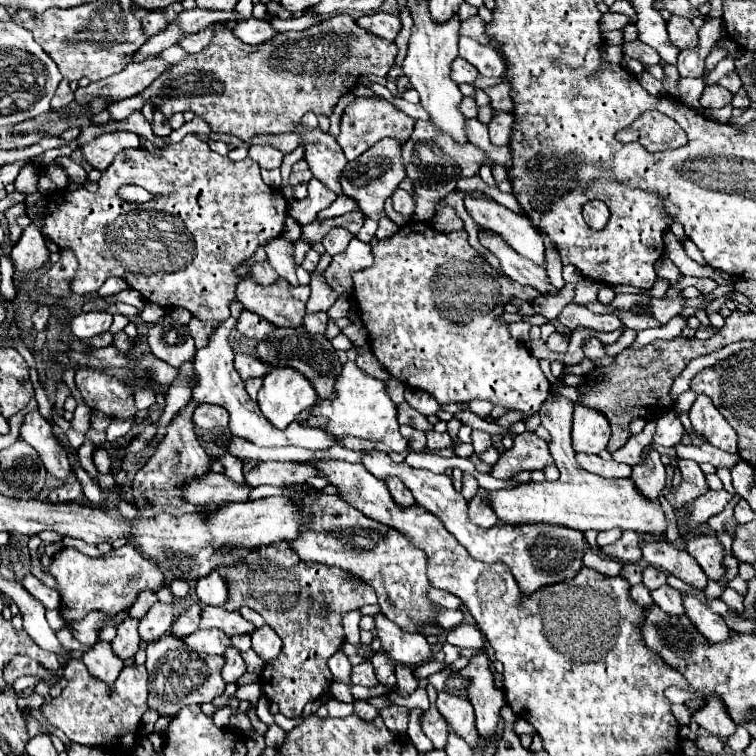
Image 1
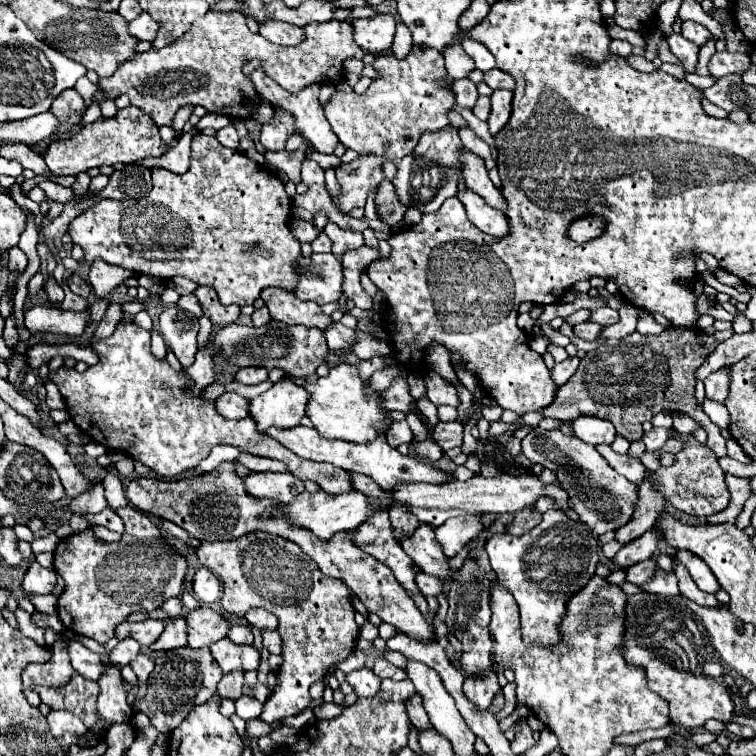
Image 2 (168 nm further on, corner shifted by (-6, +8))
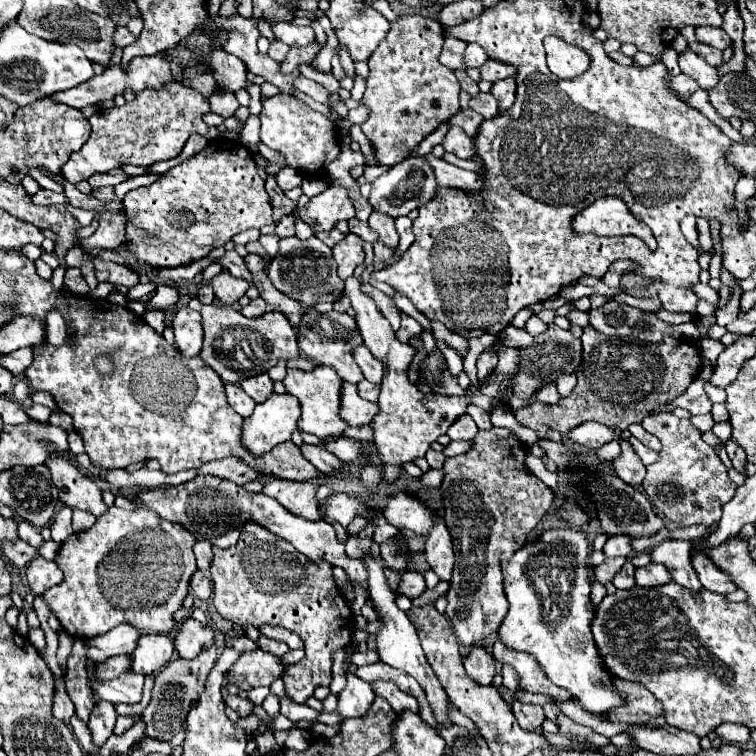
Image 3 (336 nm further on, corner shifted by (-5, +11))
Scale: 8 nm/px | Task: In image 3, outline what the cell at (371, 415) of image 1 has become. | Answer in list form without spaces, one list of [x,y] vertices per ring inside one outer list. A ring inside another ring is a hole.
[[[315,366],[313,370],[287,368],[287,376],[283,378],[283,386],[285,386],[287,394],[291,394],[299,400],[301,416],[297,420],[297,428],[301,432],[309,432],[319,438],[325,438],[331,434],[341,434],[347,428],[347,424],[339,418],[341,384],[343,384],[343,380],[335,374],[333,368],[327,368],[327,366]]]

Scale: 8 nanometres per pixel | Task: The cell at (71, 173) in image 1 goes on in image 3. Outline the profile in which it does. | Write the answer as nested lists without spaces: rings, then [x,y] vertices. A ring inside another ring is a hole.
[[[117,168],[117,170],[113,170],[113,172],[109,172],[109,174],[105,174],[105,176],[93,176],[93,180],[89,180],[89,184],[91,184],[91,188],[101,188],[101,186],[117,186],[117,184],[121,184],[121,182],[125,182],[129,178],[129,174],[125,174],[121,168]]]

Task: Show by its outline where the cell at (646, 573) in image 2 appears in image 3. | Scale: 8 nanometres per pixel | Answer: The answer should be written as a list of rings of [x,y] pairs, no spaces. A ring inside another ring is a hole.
[[[625,562],[623,568],[621,568],[621,570],[615,574],[615,578],[611,580],[611,584],[613,584],[615,588],[623,588],[623,590],[633,588],[633,586],[635,586],[633,574],[635,574],[635,566],[633,566],[631,562]]]

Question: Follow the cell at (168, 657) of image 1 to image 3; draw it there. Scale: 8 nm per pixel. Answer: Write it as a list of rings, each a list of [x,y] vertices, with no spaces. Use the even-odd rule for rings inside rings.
[[[203,648],[201,654],[193,660],[175,660],[171,664],[167,664],[159,674],[155,674],[155,688],[153,688],[153,696],[149,706],[143,712],[143,720],[145,720],[145,734],[143,738],[155,738],[155,740],[165,740],[169,742],[183,726],[189,706],[193,700],[199,698],[199,694],[205,688],[205,678],[209,674],[209,670],[213,668],[217,660],[215,648]]]

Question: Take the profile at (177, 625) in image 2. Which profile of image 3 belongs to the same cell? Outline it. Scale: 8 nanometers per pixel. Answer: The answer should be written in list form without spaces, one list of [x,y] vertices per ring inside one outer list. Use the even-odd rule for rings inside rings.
[[[143,634],[131,654],[131,670],[135,674],[155,674],[173,658],[173,638],[167,634]]]

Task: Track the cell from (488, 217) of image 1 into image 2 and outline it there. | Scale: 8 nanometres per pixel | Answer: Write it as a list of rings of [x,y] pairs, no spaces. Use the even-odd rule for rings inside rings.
[[[464,151],[462,155],[462,165],[464,165],[464,181],[466,181],[466,189],[468,191],[476,191],[476,195],[480,195],[490,207],[496,207],[496,211],[506,213],[506,199],[502,195],[500,189],[494,187],[494,183],[488,177],[488,171],[484,167],[484,161],[470,153]]]

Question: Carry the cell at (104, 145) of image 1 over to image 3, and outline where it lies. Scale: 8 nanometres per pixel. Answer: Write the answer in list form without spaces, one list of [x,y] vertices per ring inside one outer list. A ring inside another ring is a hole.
[[[167,82],[159,90],[143,90],[135,94],[133,102],[113,108],[101,108],[91,118],[91,138],[81,152],[75,152],[63,166],[63,178],[71,184],[89,180],[93,174],[111,172],[123,164],[151,166],[161,160],[169,160],[181,154],[191,134],[201,134],[209,142],[219,138],[219,130],[203,122],[203,116],[211,112],[209,100],[179,82]]]

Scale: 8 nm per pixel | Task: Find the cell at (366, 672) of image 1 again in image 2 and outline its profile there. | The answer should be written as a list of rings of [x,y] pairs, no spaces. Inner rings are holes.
[[[362,667],[362,669],[350,671],[348,681],[354,685],[354,691],[358,697],[372,697],[372,695],[378,695],[382,679],[370,667]]]

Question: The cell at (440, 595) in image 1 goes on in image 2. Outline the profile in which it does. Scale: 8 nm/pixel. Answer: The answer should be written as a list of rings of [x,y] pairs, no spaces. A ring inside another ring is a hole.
[[[420,573],[420,575],[416,575],[416,583],[418,583],[420,591],[422,591],[426,597],[428,597],[428,595],[442,595],[442,593],[446,591],[444,583],[442,583],[438,577],[434,577],[434,575]]]

